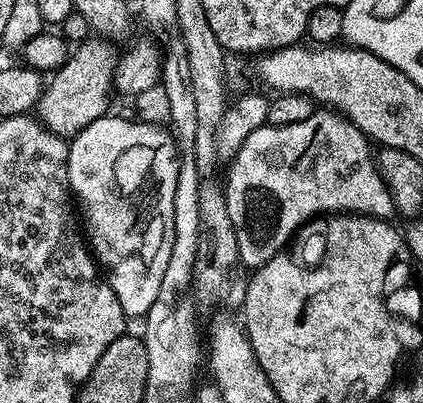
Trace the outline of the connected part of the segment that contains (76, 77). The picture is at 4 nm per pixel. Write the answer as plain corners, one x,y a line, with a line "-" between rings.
97,36
81,42
66,59
64,66
59,67
44,83
35,114
41,125
53,134
69,140
83,128
87,128
87,124
106,117
109,93
114,93
115,90
114,75
117,73
119,59
119,50
109,42
112,41

